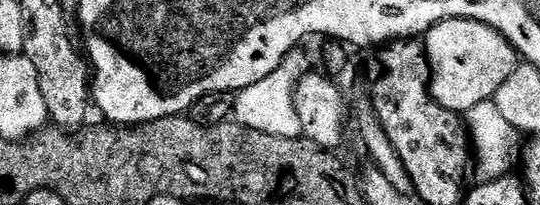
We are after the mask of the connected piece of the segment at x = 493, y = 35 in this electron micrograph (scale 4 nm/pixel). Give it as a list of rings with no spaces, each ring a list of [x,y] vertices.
[[[452,18],[435,24],[423,36],[425,54],[433,69],[433,98],[443,108],[467,112],[475,104],[490,101],[497,90],[515,72],[519,55],[495,28],[466,18]]]

